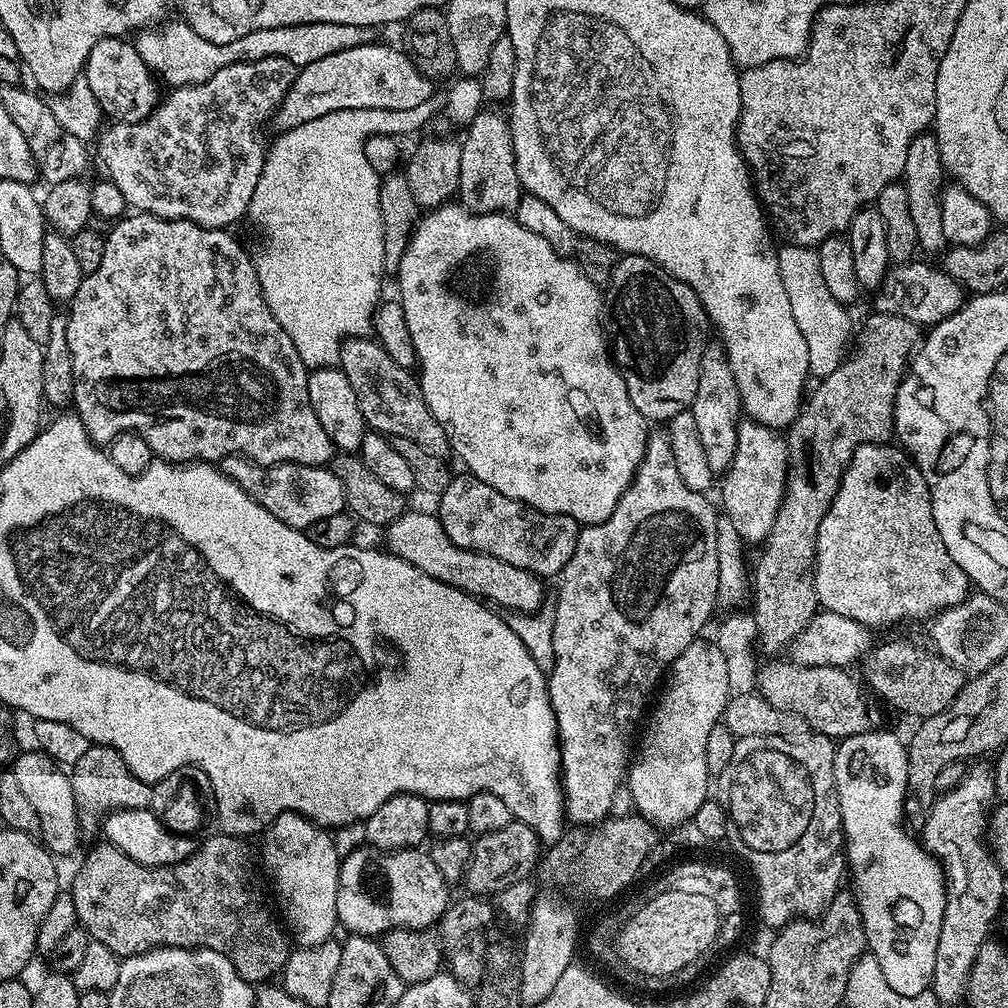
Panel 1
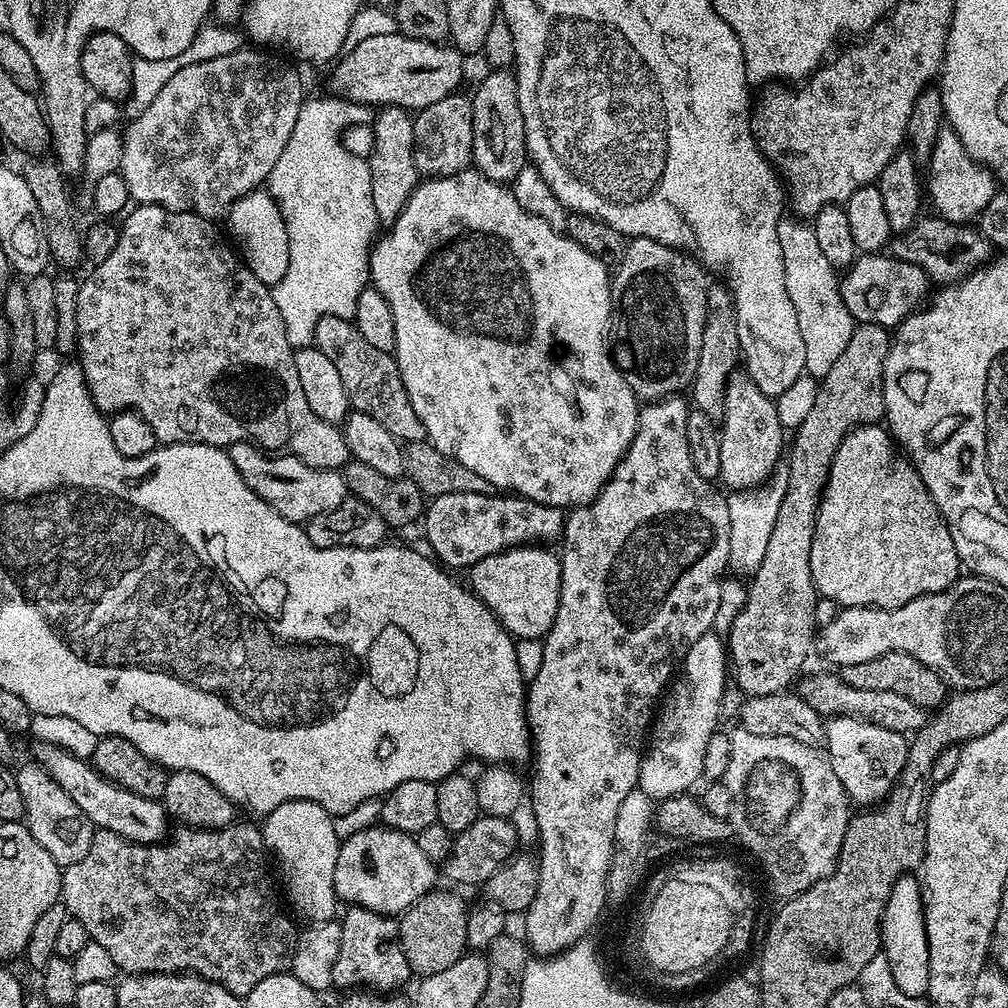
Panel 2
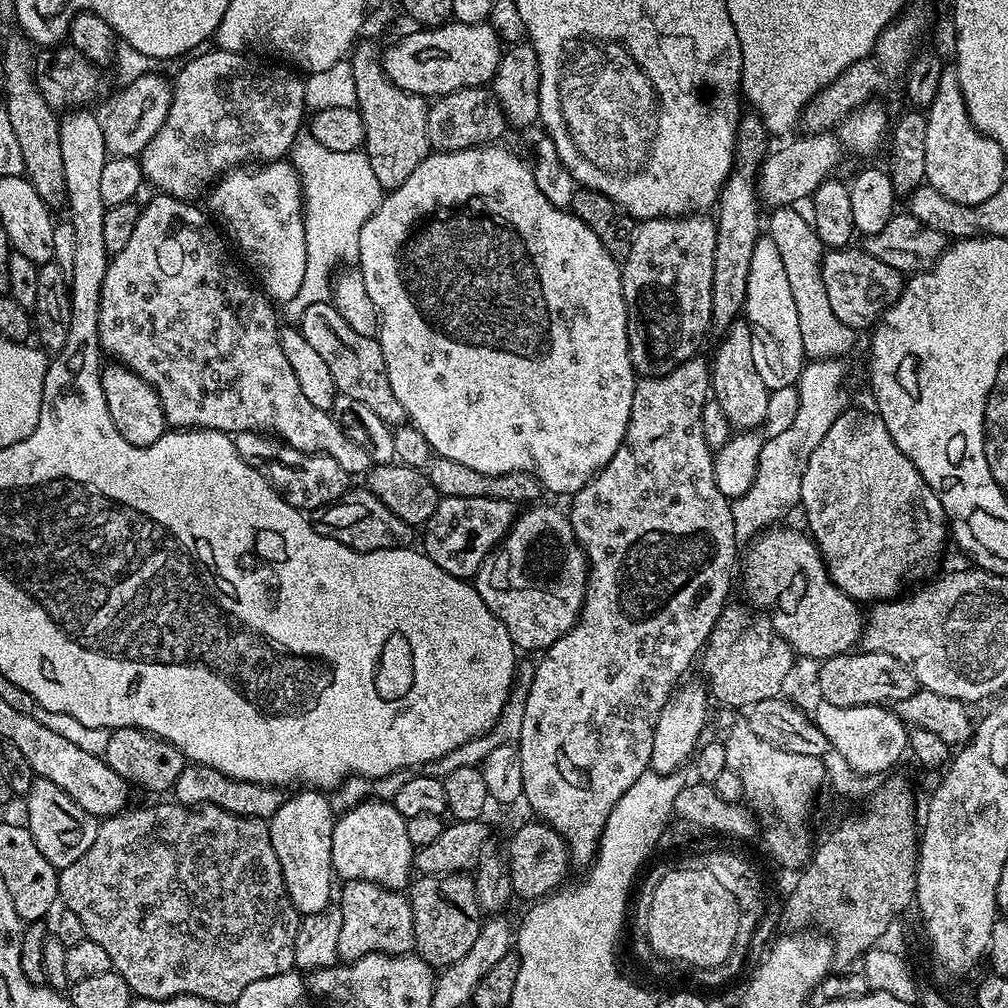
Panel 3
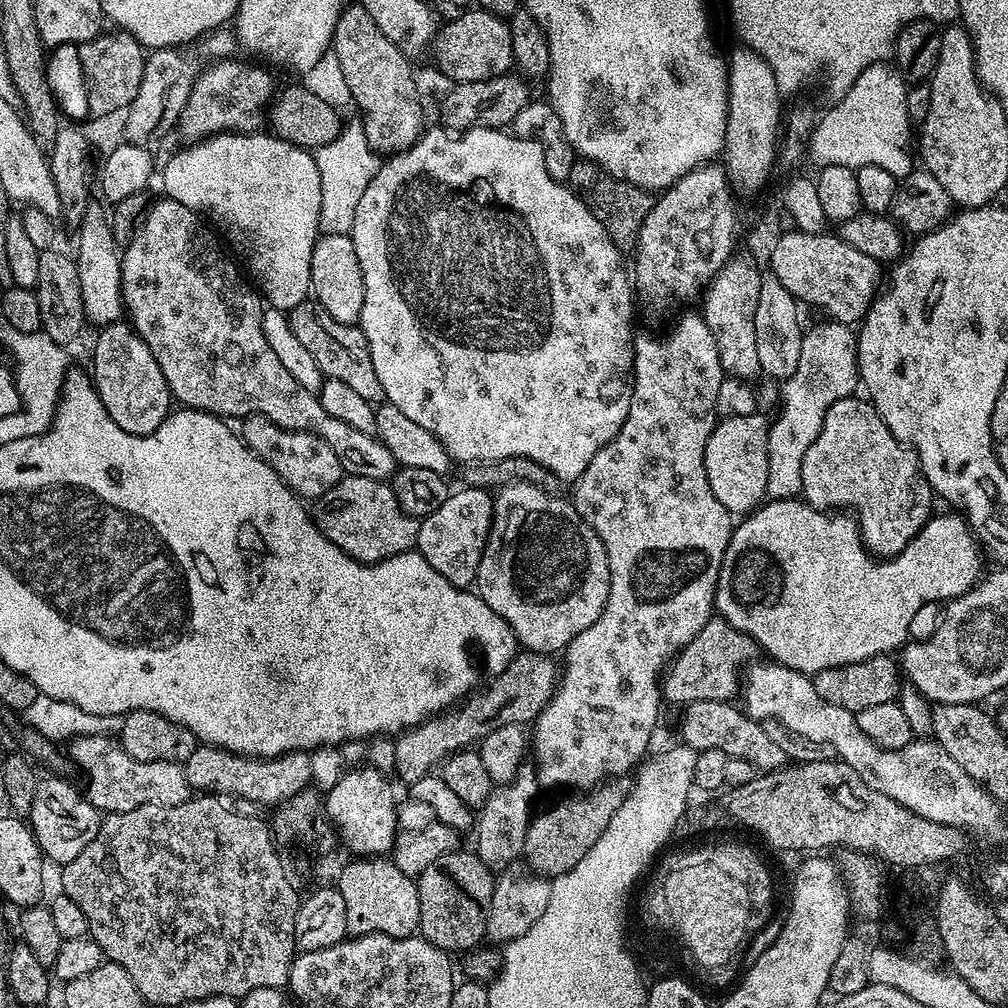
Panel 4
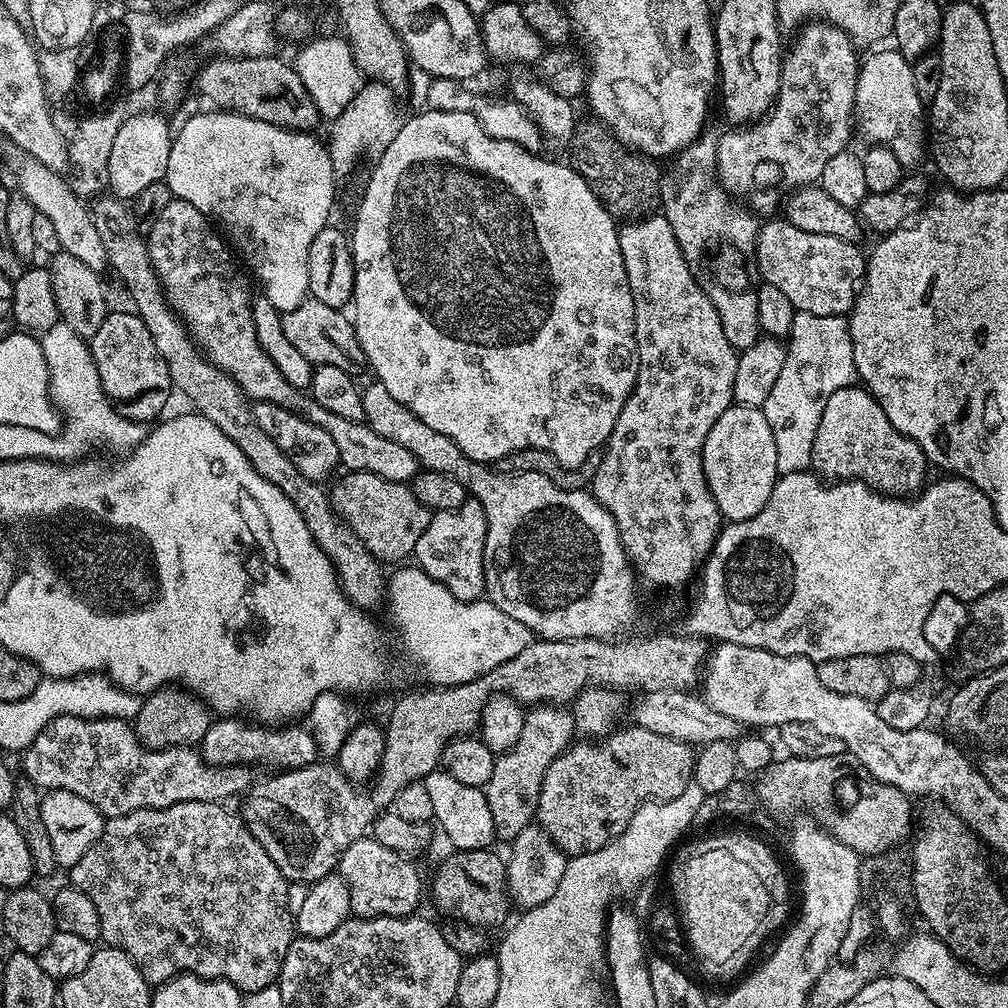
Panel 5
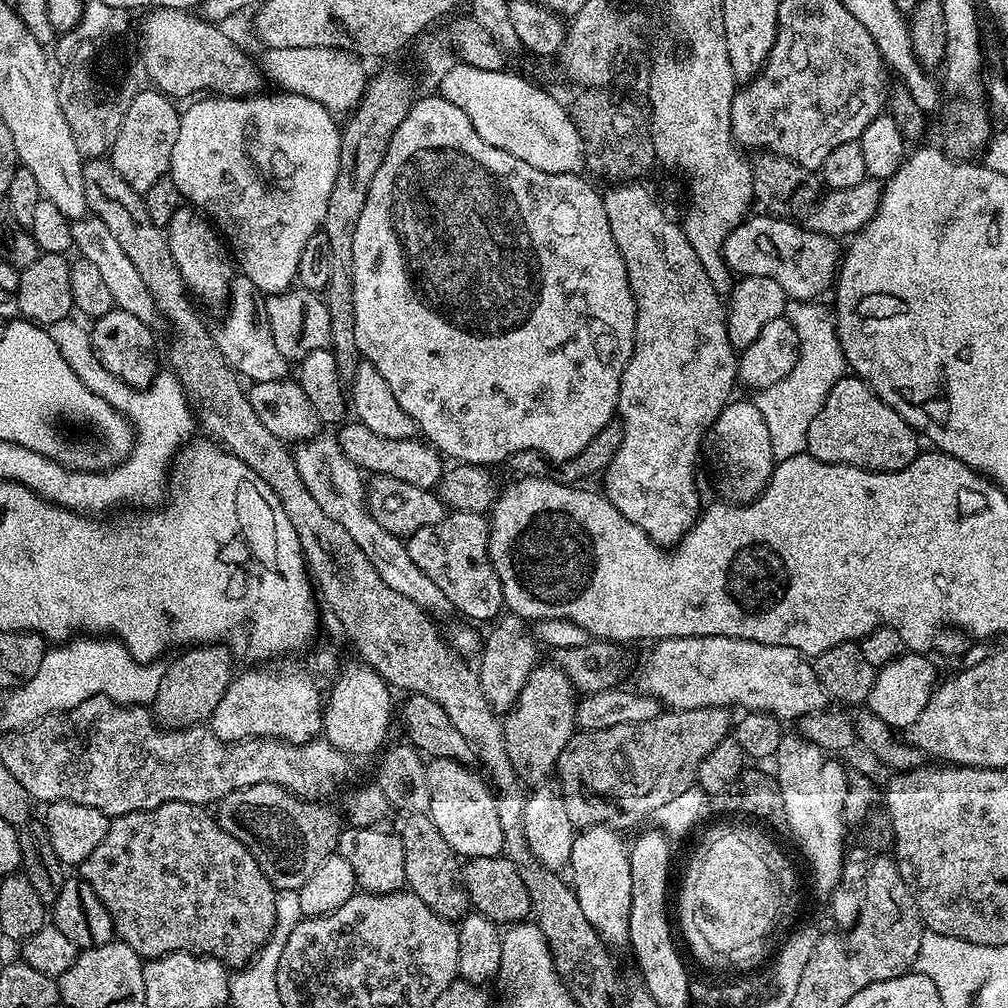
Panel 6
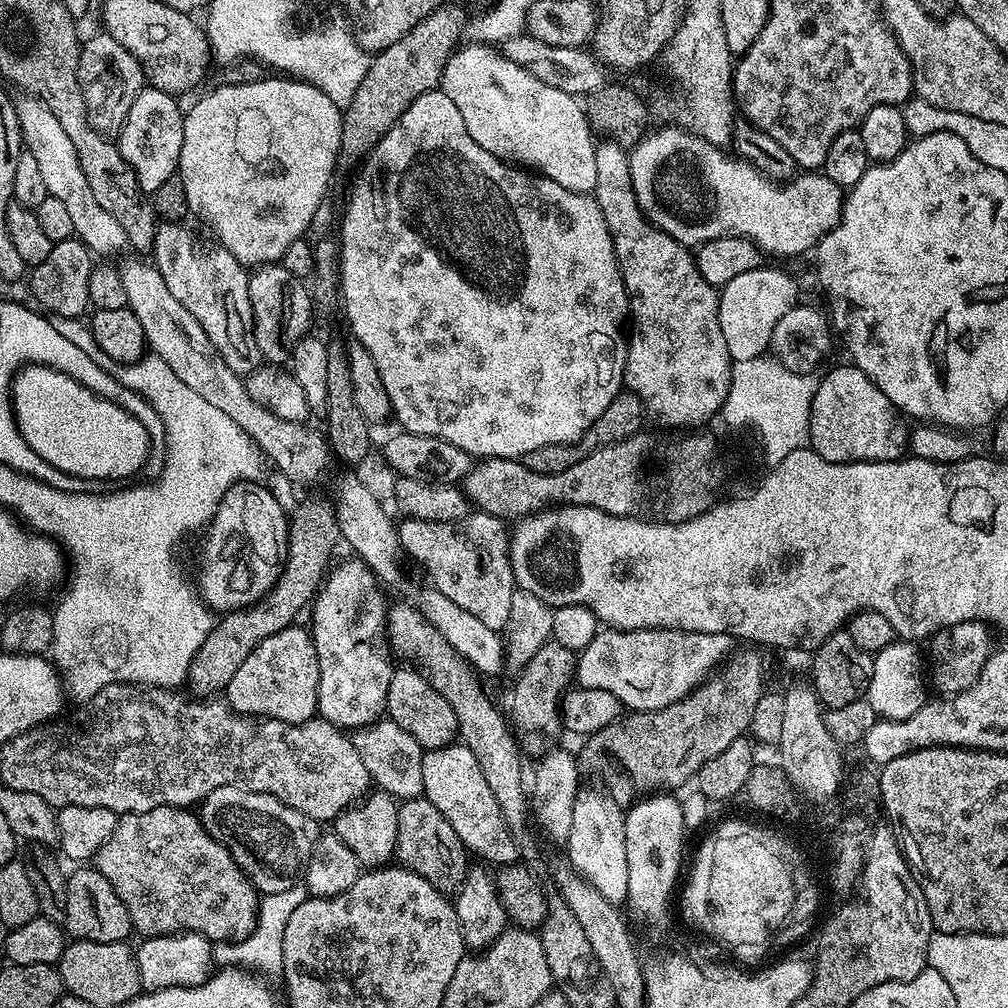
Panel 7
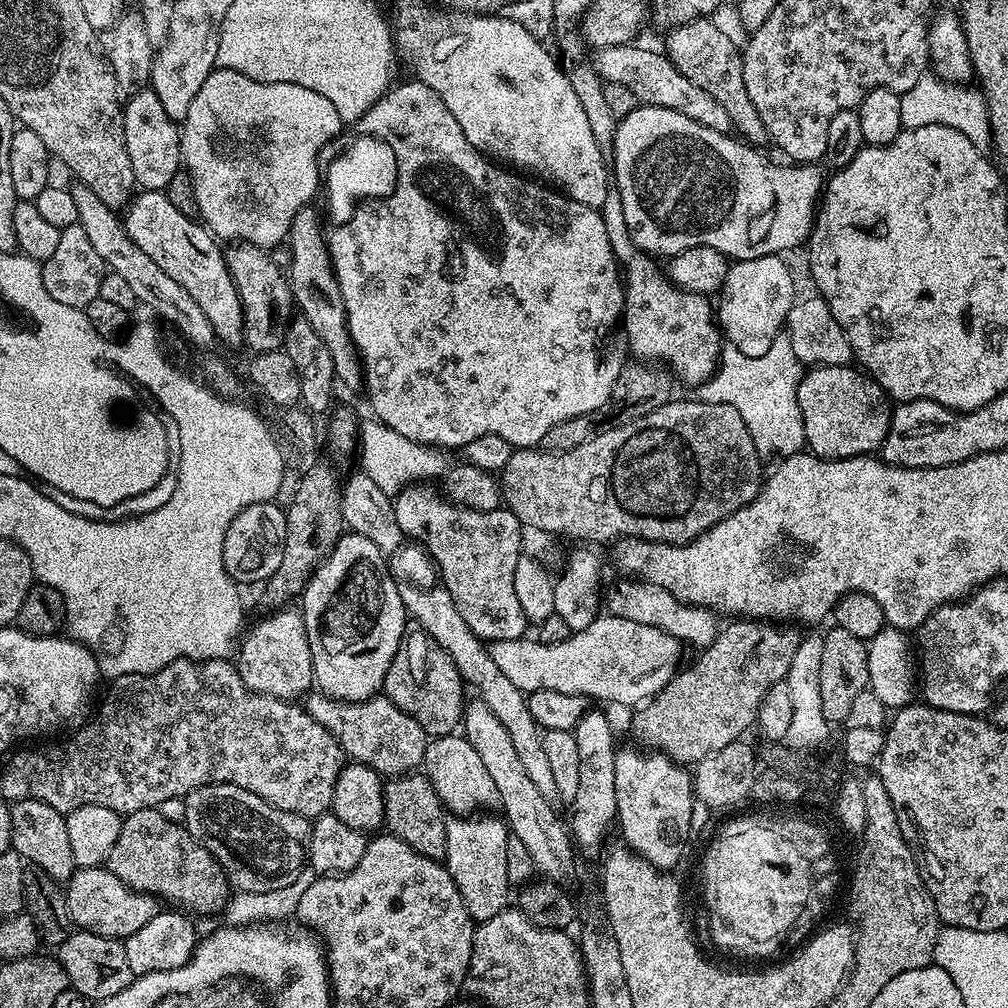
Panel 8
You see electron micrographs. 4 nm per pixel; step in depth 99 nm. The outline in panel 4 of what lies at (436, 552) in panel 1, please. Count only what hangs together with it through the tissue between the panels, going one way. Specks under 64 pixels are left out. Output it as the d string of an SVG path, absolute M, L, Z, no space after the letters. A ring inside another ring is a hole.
M514 482L506 490L508 501L497 503L492 514L492 529L482 557L482 595L514 630L517 645L530 652L560 654L582 630L594 626L610 594L610 562L602 538L578 514L575 504L564 496L551 496L538 486Z

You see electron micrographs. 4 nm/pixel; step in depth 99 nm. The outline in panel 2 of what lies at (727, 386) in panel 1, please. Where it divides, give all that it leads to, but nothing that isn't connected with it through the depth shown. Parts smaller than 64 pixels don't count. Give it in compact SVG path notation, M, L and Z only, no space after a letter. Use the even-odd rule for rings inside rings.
M713 283L706 298L706 326L702 329L702 350L698 354L698 370L694 374L690 389L690 400L695 411L704 412L713 418L723 417L726 382L733 372L737 371L741 360L738 318L732 291L727 283Z

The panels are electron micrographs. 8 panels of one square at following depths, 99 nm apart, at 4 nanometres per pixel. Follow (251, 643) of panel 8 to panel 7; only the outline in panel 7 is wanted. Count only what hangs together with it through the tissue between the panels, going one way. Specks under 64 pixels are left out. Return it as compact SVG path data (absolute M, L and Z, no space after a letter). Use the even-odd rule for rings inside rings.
M300 627L278 630L246 654L246 662L238 666L226 689L226 703L233 712L242 716L269 716L291 724L301 724L317 715L318 654L311 631Z

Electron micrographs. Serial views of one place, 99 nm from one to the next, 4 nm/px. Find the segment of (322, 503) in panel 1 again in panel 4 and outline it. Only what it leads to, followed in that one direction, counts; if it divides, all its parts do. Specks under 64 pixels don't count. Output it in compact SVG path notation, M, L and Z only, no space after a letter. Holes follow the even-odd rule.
M245 416L239 421L238 435L244 445L262 462L269 464L282 478L282 482L291 492L301 498L315 498L326 494L339 480L346 475L342 465L338 462L338 454L330 450L330 445L321 436L312 432L295 432L286 430L265 416Z

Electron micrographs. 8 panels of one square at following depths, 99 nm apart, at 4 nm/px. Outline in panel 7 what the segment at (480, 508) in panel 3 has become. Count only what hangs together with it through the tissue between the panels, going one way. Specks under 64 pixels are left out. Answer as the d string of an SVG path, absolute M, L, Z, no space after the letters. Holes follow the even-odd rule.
M479 510L473 511L466 518L450 522L434 522L433 520L415 520L404 518L399 521L400 546L409 561L417 560L428 571L431 587L436 588L450 602L462 606L462 610L474 614L490 630L500 632L506 626L506 618L510 616L510 598L516 593L516 579L512 577L512 567L508 557L508 541L510 528L498 516L491 516Z

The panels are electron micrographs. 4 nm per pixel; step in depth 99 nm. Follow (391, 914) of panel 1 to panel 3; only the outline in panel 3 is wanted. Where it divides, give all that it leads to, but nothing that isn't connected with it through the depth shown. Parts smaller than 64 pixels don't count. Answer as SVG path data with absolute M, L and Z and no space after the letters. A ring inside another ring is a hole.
M361 800L336 816L332 831L332 870L344 882L365 880L393 890L409 887L414 872L414 849L406 834L406 820L391 802Z

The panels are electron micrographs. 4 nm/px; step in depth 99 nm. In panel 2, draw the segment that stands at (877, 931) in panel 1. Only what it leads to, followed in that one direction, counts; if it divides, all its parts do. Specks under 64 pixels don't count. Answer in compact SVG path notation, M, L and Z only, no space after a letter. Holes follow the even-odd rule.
M833 716L824 729L826 751L842 782L849 801L856 806L872 806L884 799L898 778L908 757L909 741L905 733L874 726L858 716ZM915 875L901 876L892 888L890 898L884 907L884 916L880 920L880 947L882 955L890 962L890 974L894 974L898 990L913 998L927 997L930 950L926 942L922 884Z

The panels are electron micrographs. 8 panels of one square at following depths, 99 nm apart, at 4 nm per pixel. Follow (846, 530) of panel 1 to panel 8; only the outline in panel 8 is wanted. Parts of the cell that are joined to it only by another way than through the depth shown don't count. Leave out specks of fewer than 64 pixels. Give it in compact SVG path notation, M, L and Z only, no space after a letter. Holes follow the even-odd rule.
M812 366L801 375L798 410L802 410L807 451L822 460L845 460L875 453L884 443L893 405L871 376L852 366Z

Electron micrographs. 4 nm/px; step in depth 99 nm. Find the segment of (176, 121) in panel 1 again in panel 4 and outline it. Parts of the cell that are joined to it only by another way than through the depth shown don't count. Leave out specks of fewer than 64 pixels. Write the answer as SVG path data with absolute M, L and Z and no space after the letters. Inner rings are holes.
M240 58L217 60L205 67L204 71L194 82L190 90L190 98L180 115L178 132L185 136L185 141L195 142L210 136L217 136L219 132L255 132L265 123L266 109L274 99L278 84L272 81L269 69L255 68L252 64L243 64Z

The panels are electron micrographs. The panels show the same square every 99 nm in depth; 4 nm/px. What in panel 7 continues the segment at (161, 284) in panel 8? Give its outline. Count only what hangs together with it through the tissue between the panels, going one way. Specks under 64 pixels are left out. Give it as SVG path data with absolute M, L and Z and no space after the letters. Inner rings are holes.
M25 95L24 100L17 99L16 117L20 123L20 139L23 147L38 161L42 179L46 181L49 196L58 198L66 206L70 218L74 221L74 233L89 250L100 258L112 258L115 252L129 247L126 234L118 222L114 222L112 215L103 206L98 206L94 194L90 190L90 182L86 182L86 174L82 174L82 166L78 154L74 150L74 142L66 138L66 130L54 118L50 106L43 100ZM97 252L97 253L96 253Z

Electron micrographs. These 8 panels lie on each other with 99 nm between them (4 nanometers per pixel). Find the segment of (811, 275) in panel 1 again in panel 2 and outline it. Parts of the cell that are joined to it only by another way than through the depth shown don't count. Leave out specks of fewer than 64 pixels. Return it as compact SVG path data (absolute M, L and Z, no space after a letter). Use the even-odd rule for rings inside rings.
M782 218L778 224L778 242L783 269L786 270L786 292L794 305L806 351L805 373L821 380L846 350L856 323L842 300L837 271L830 266L826 254L819 247L811 225L796 218L788 219Z

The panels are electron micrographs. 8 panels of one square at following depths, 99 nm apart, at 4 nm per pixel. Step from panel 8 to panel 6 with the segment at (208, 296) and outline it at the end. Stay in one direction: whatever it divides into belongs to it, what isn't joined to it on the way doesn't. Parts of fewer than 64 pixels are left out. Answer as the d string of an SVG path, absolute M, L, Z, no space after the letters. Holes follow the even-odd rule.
M240 274L232 281L232 290L228 293L224 325L215 329L216 348L224 355L224 360L236 373L248 382L274 382L289 375L290 361L274 346L270 334L268 317L264 315L261 297L254 282Z

